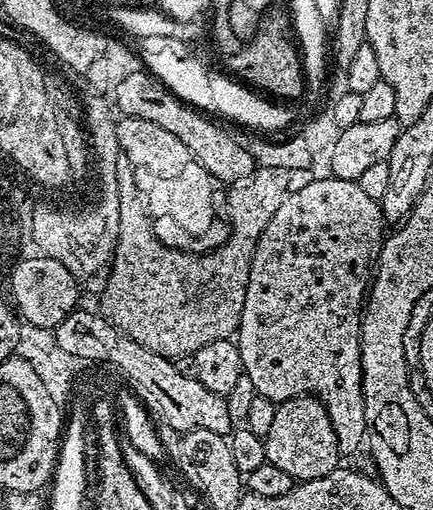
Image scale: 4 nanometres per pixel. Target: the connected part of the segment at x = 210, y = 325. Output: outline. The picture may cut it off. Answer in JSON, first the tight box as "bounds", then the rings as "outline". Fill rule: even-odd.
{"bounds":[101,163,291,358],"outline":[[[119,163],[116,170],[116,194],[118,195],[118,240],[114,243],[114,258],[110,261],[106,282],[101,288],[101,316],[113,328],[119,328],[132,342],[140,342],[148,350],[161,356],[177,358],[193,357],[200,346],[208,346],[208,342],[229,340],[237,333],[240,314],[244,306],[244,294],[248,286],[248,274],[252,266],[252,258],[256,254],[256,246],[260,242],[260,234],[264,234],[264,226],[272,222],[272,214],[280,210],[280,202],[291,191],[291,173],[279,168],[255,167],[254,173],[239,180],[229,189],[226,197],[226,210],[230,218],[230,237],[212,252],[195,254],[181,252],[179,248],[169,248],[160,242],[154,232],[154,226],[142,195],[138,193],[134,171],[130,165]]]}

